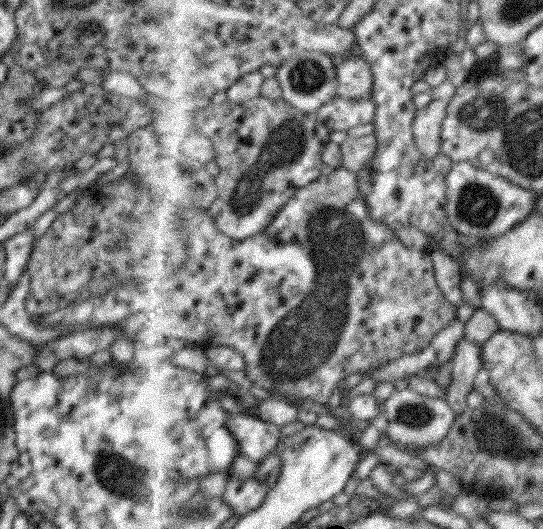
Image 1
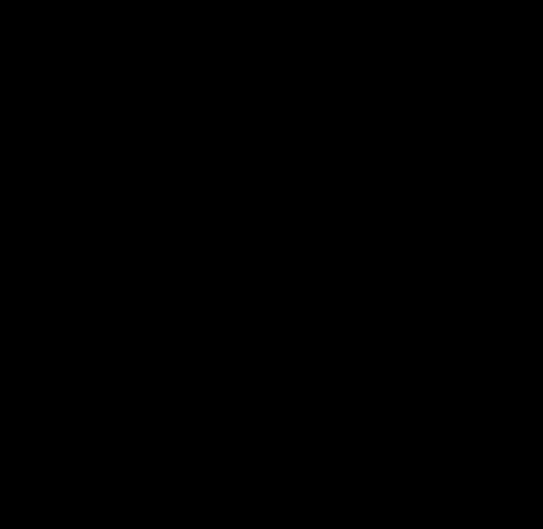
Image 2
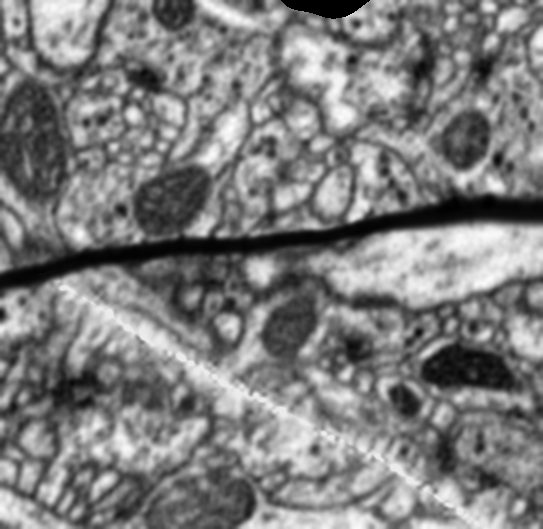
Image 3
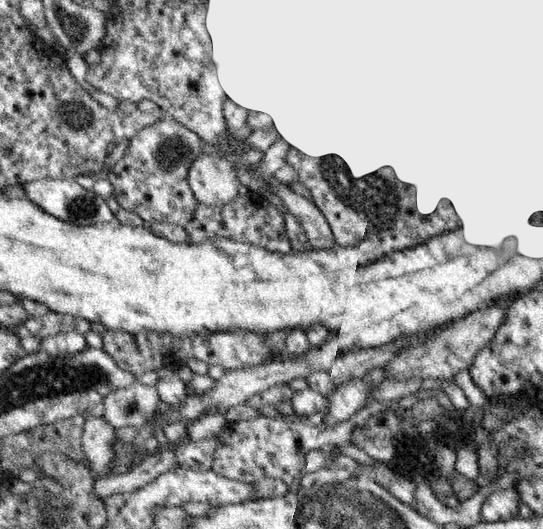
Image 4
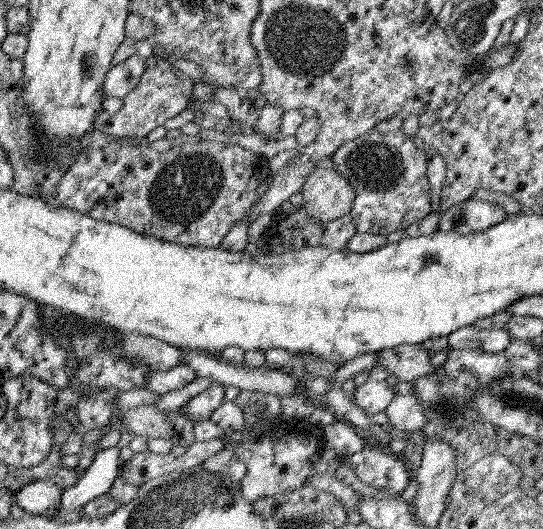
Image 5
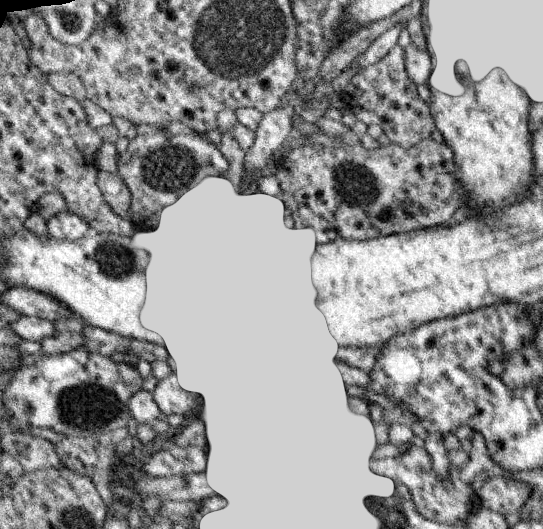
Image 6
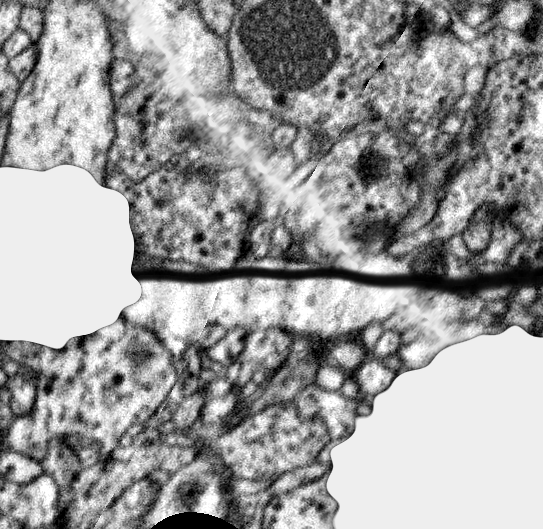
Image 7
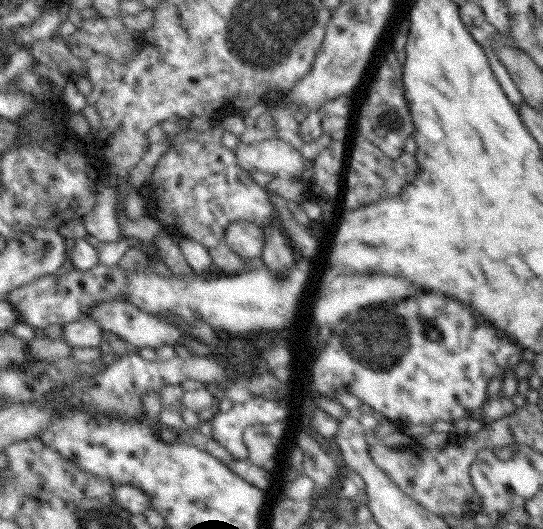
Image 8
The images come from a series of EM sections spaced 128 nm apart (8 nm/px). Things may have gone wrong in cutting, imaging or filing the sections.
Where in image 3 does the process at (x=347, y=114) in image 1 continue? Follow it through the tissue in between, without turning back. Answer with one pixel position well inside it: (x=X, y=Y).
(x=541, y=163)

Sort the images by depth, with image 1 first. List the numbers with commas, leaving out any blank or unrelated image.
1, 3, 4, 5, 6, 7, 8

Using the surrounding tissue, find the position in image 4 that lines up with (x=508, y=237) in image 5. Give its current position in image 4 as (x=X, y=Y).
(x=36, y=226)

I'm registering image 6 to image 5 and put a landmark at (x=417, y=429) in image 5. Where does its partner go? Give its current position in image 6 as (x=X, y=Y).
(x=125, y=429)

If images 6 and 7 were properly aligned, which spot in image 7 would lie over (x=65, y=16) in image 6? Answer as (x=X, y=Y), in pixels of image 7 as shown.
(x=478, y=8)

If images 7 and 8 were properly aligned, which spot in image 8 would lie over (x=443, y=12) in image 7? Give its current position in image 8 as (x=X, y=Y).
(x=112, y=22)

